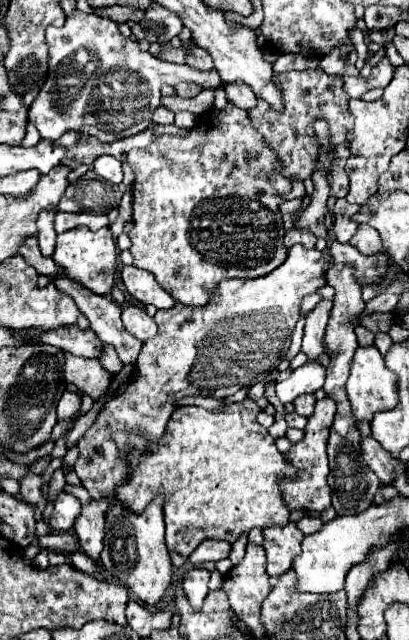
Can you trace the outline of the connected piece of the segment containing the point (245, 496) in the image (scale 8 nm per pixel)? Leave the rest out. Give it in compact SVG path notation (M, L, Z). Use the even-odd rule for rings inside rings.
M250 398L228 404L222 412L208 412L200 406L182 406L170 418L166 426L166 434L158 444L142 444L136 446L136 438L128 436L126 432L116 432L114 440L122 450L130 450L134 444L134 452L130 458L132 476L128 484L116 488L116 502L124 502L132 512L142 512L146 504L156 496L164 494L164 520L166 520L166 546L172 558L172 564L180 568L194 548L206 540L226 540L234 544L242 534L250 532L252 528L266 528L270 524L288 524L288 506L282 498L280 482L290 478L298 478L298 468L276 448L276 440L268 434L266 428L258 424L258 414L262 408L254 404Z

